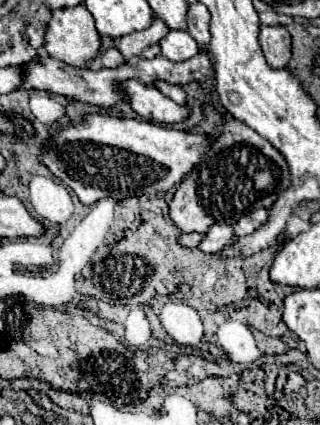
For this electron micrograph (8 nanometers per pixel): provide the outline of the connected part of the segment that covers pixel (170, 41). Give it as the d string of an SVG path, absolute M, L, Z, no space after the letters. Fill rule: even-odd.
M170 30L168 36L160 40L160 46L162 46L162 56L174 62L188 60L204 50L186 30Z

